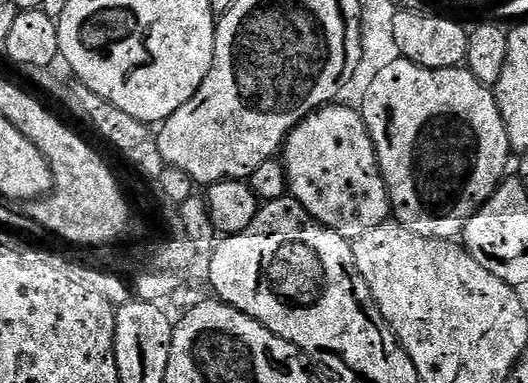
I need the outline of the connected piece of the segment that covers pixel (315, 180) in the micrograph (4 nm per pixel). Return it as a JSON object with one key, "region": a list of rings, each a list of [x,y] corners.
{"region":[[[333,102],[307,116],[298,127],[292,129],[284,141],[282,163],[288,176],[288,192],[310,215],[330,230],[342,234],[349,242],[362,238],[366,230],[389,223],[390,205],[386,182],[380,173],[380,163],[374,150],[374,142],[368,133],[363,115],[341,102]]]}

